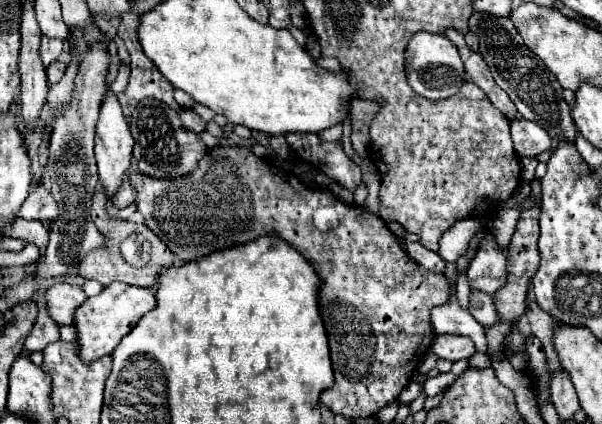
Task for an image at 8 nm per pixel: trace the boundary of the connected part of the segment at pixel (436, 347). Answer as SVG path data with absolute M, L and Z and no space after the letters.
M439 334L433 340L431 350L445 360L457 362L457 360L469 360L477 350L471 338L467 336L455 336L455 334Z

